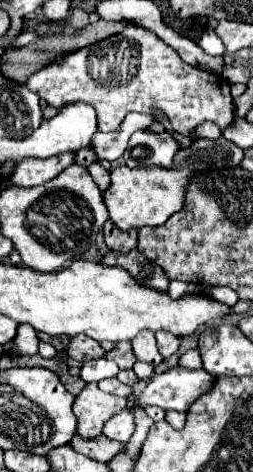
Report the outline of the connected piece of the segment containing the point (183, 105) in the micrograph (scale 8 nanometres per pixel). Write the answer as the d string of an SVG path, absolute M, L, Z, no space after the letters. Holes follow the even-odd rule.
M128 26L120 34L102 40L98 46L86 46L72 54L66 54L40 72L32 74L26 80L26 88L36 92L48 106L62 108L70 102L86 102L96 110L98 130L112 132L118 130L126 114L140 112L148 114L156 120L156 112L162 112L172 128L178 134L188 136L190 140L198 140L194 136L194 128L202 122L214 122L220 128L226 128L234 120L230 84L218 76L208 74L208 96L194 96L198 100L184 100L192 96L186 90L186 62L178 56L178 52L162 42L156 34ZM118 48L118 58L116 58Z

